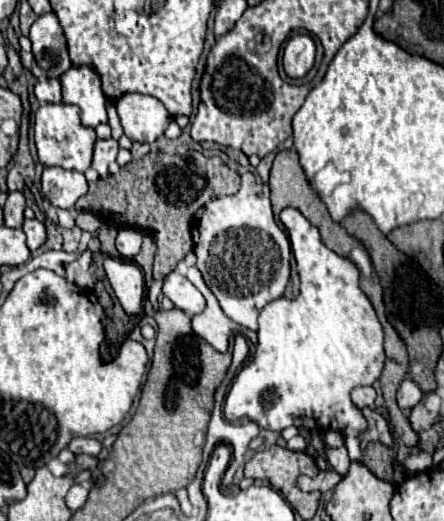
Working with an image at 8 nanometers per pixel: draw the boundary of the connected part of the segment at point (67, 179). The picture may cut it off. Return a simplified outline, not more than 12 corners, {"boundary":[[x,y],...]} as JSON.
{"boundary":[[44,168],[42,192],[56,208],[74,208],[88,190],[82,172]]}

